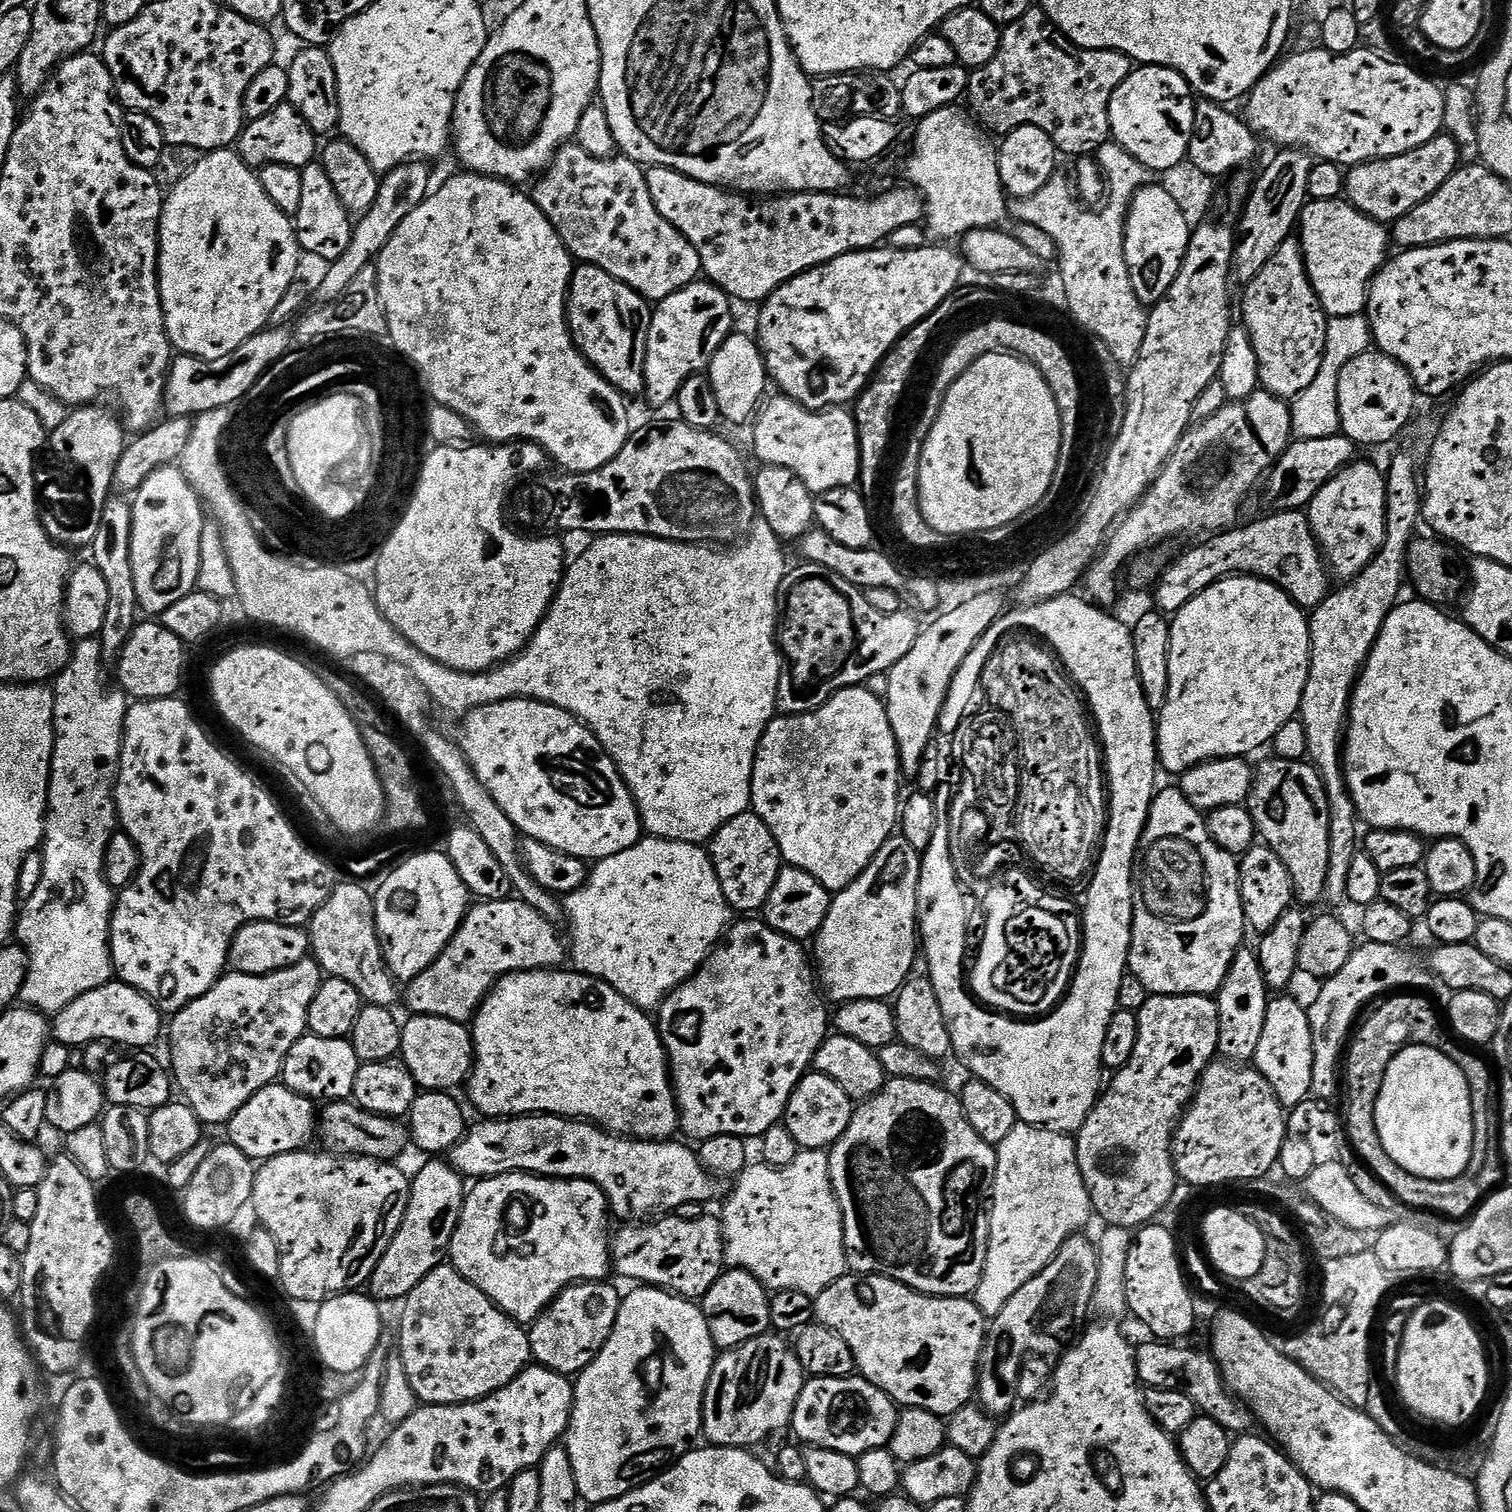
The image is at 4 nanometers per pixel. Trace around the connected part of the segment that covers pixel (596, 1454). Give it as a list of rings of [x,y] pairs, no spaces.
[[[649,1286],[633,1287],[633,1292],[623,1297],[618,1310],[617,1321],[614,1322],[613,1332],[609,1340],[601,1348],[592,1362],[582,1369],[574,1380],[574,1395],[572,1397],[572,1418],[566,1433],[566,1445],[569,1450],[570,1462],[573,1464],[574,1478],[577,1480],[577,1490],[581,1501],[589,1500],[592,1506],[605,1504],[607,1500],[617,1500],[625,1496],[634,1488],[639,1488],[645,1483],[646,1478],[659,1473],[665,1466],[671,1465],[689,1452],[693,1447],[695,1436],[702,1432],[704,1418],[704,1391],[708,1385],[708,1379],[712,1368],[716,1364],[718,1349],[712,1341],[712,1335],[708,1329],[708,1318],[704,1315],[701,1305],[691,1299],[684,1299],[672,1291]]]

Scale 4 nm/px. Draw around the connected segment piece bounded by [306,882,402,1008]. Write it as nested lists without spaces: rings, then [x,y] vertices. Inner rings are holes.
[[[337,883],[328,901],[312,915],[306,931],[310,941],[311,955],[329,977],[350,982],[353,988],[365,996],[368,1004],[377,1004],[386,1008],[395,1005],[395,1000],[401,999],[401,989],[396,989],[397,981],[393,979],[386,967],[380,935],[376,933],[376,906],[371,891],[367,892],[360,884]]]

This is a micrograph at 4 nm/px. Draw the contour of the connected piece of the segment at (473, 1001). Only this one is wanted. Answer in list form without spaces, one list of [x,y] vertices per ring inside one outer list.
[[[519,898],[473,903],[464,916],[460,929],[453,934],[452,941],[444,947],[442,954],[429,968],[422,970],[422,974],[407,981],[406,991],[402,996],[403,1003],[408,1003],[407,1011],[468,1024],[475,1017],[476,1011],[480,1009],[493,986],[502,977],[509,976],[511,972],[532,972],[536,968],[552,970],[563,965],[560,963],[564,960],[564,944],[552,924],[555,923],[549,917],[534,910],[534,906]]]

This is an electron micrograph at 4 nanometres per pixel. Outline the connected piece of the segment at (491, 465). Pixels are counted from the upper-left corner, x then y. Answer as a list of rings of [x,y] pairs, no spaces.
[[[482,442],[477,449],[450,451],[440,456],[441,474],[431,472],[426,476],[421,483],[421,492],[417,493],[416,504],[411,505],[412,512],[407,519],[404,519],[403,524],[400,524],[396,536],[392,537],[392,542],[385,548],[383,556],[380,556],[379,587],[374,592],[376,605],[385,619],[392,623],[397,631],[422,654],[428,655],[442,664],[445,669],[456,674],[487,672],[488,669],[495,668],[496,665],[503,664],[505,660],[515,656],[531,640],[532,635],[536,633],[536,627],[544,620],[552,599],[556,597],[556,591],[560,589],[560,583],[564,581],[566,571],[564,548],[558,541],[551,540],[548,536],[537,536],[537,534],[530,534],[527,540],[516,540],[516,532],[508,536],[508,532],[500,528],[500,496],[496,496],[496,488],[501,484],[502,478],[496,473],[496,456],[504,456],[504,452],[484,452],[487,446],[487,443]]]

